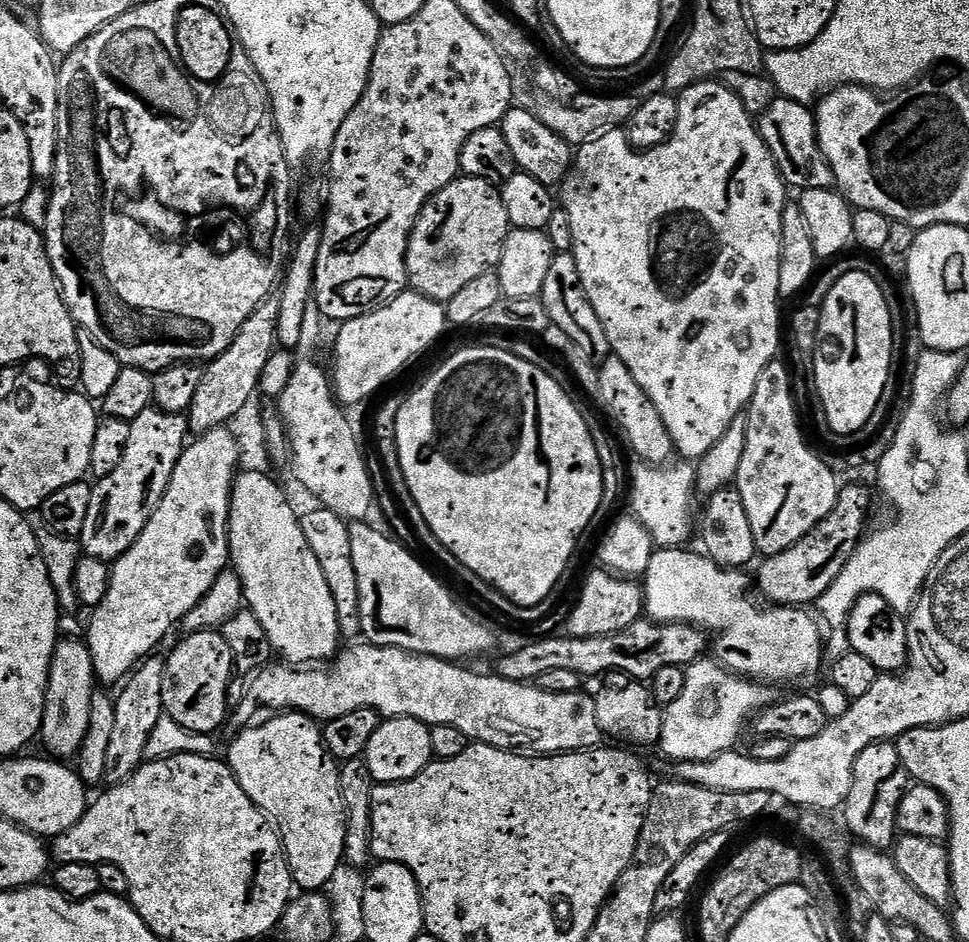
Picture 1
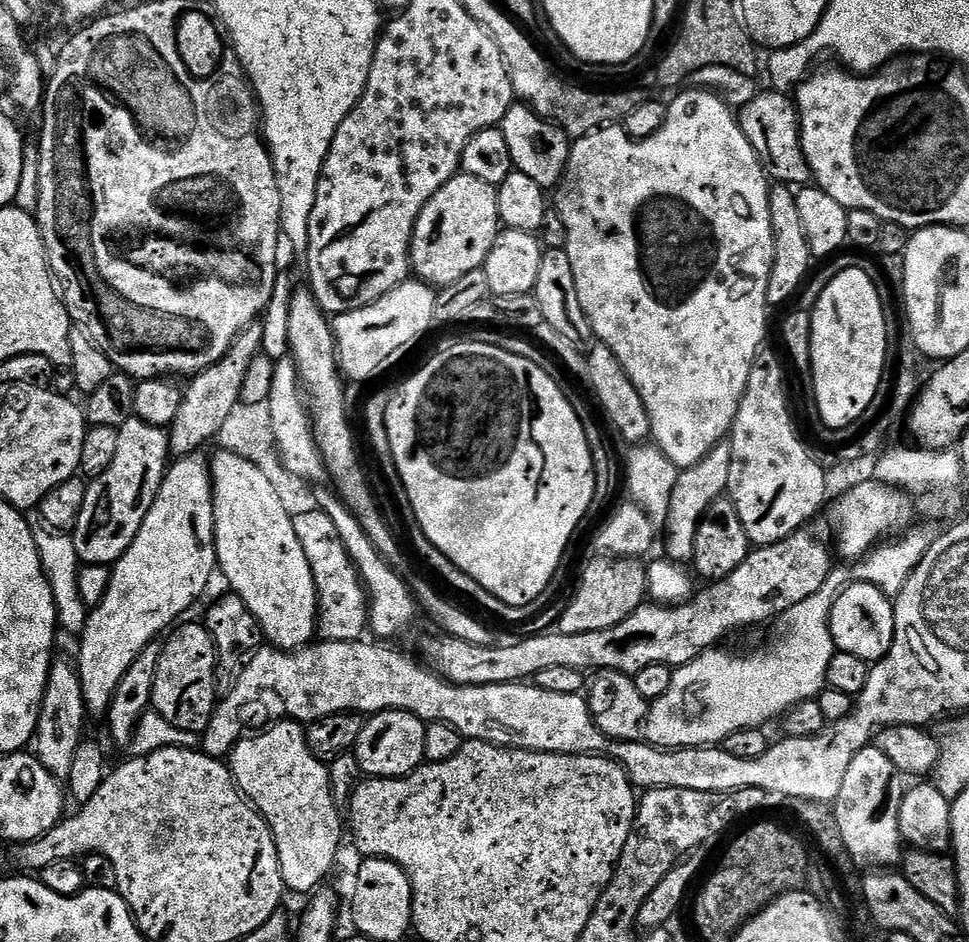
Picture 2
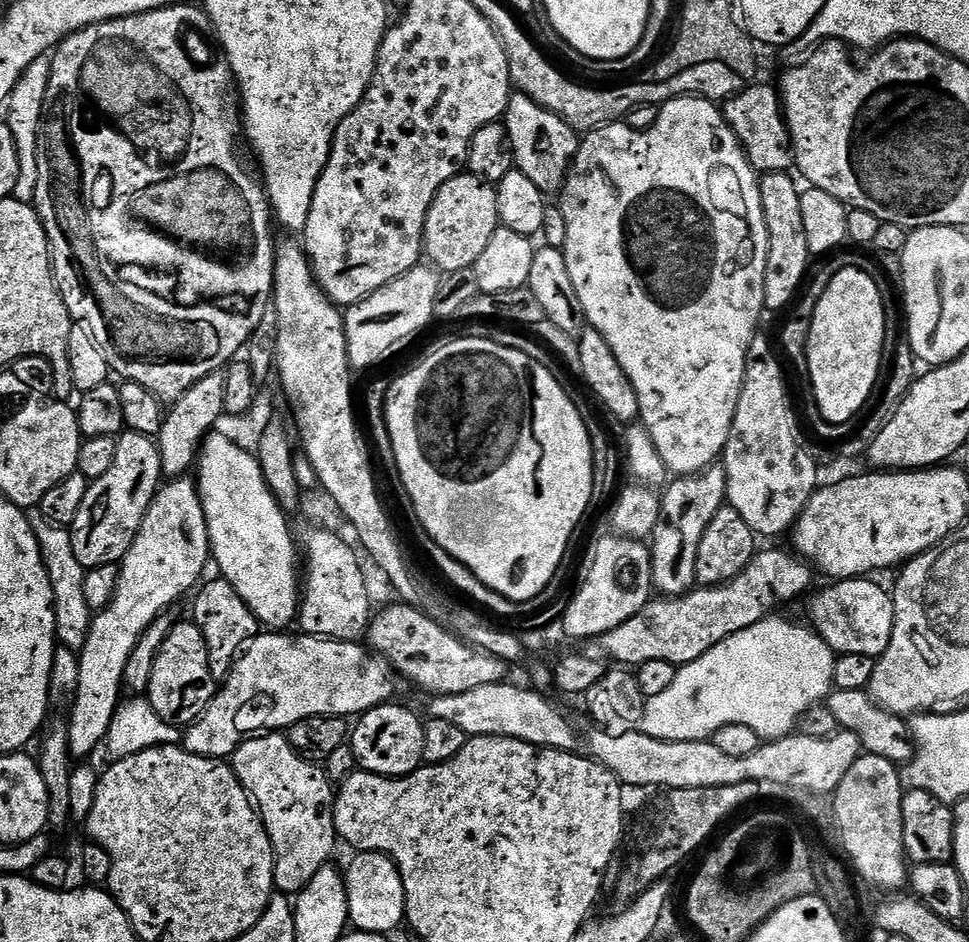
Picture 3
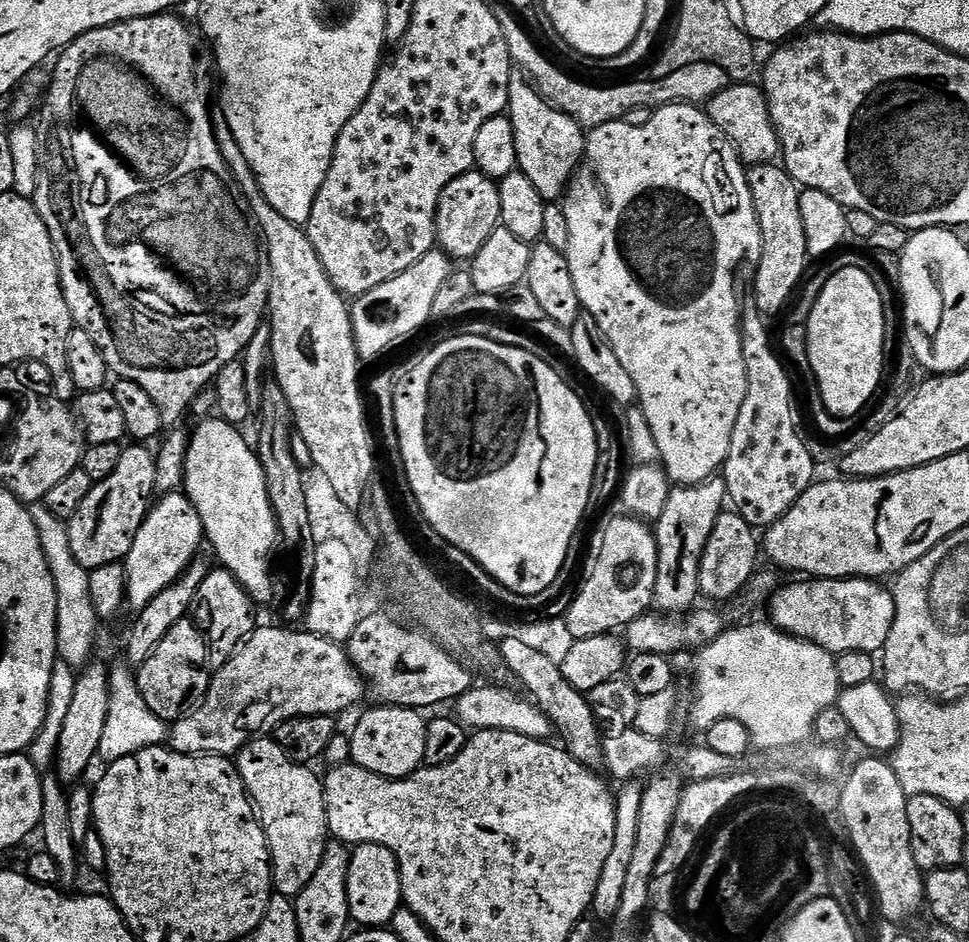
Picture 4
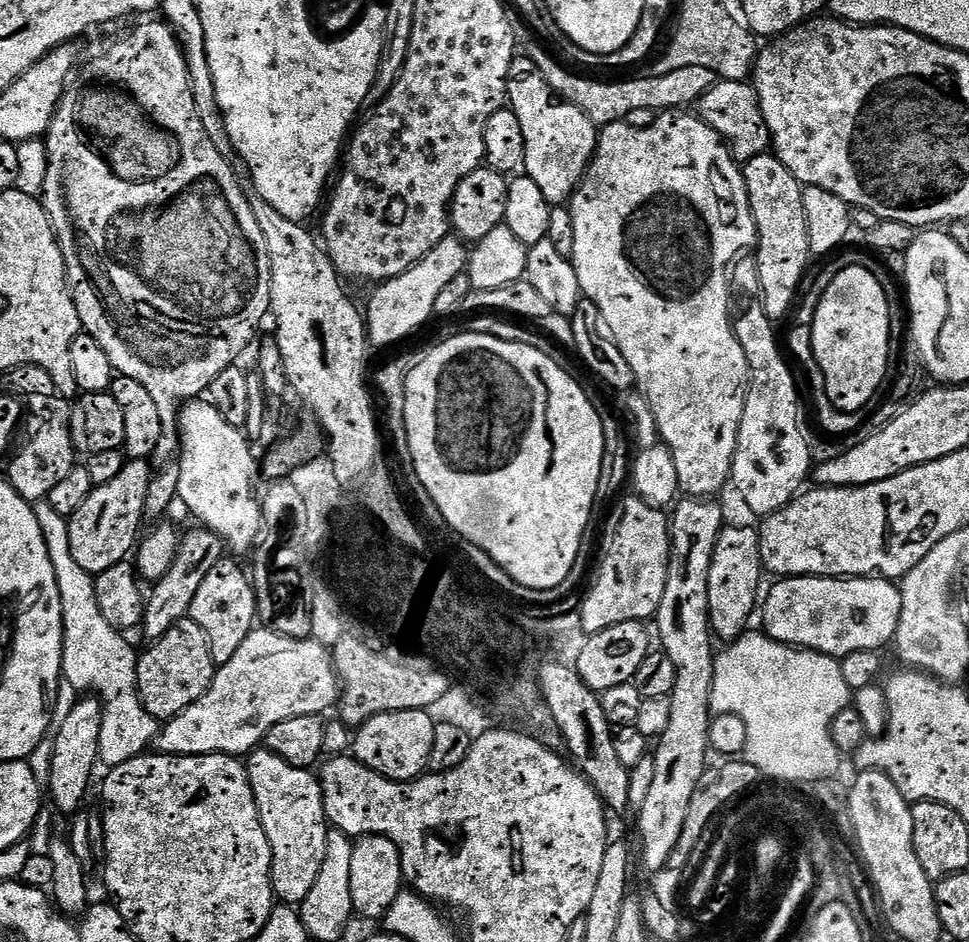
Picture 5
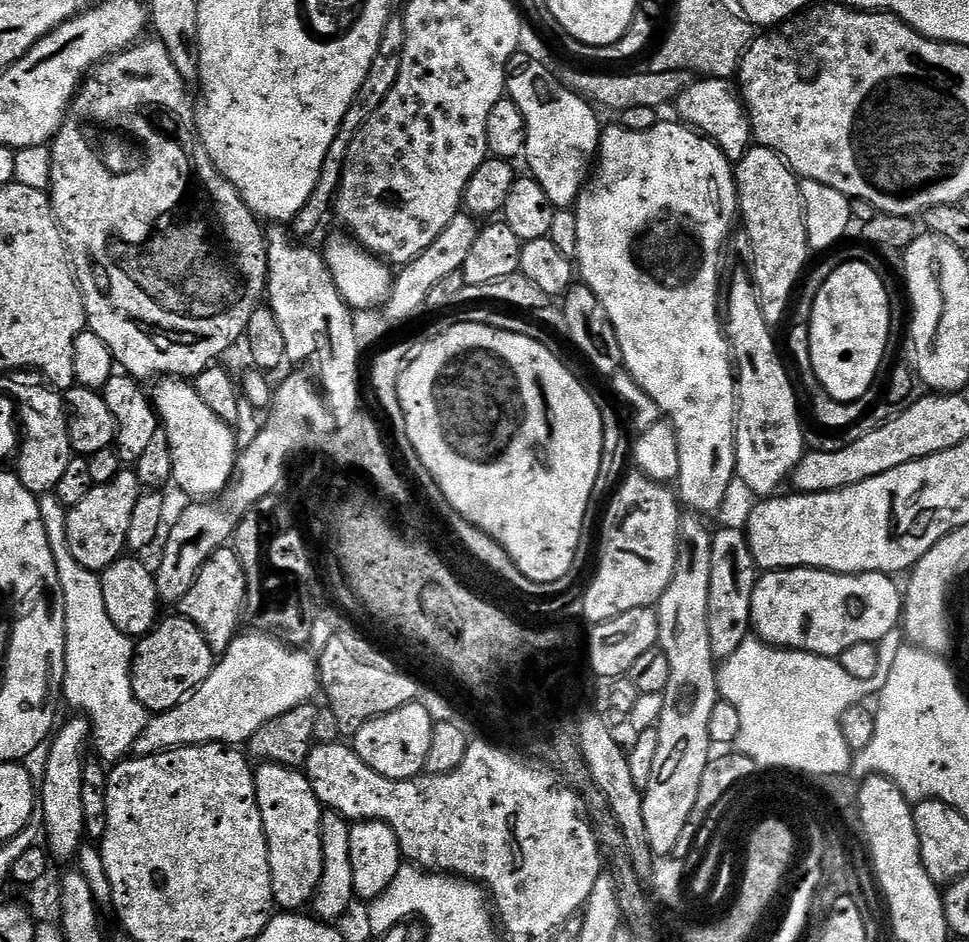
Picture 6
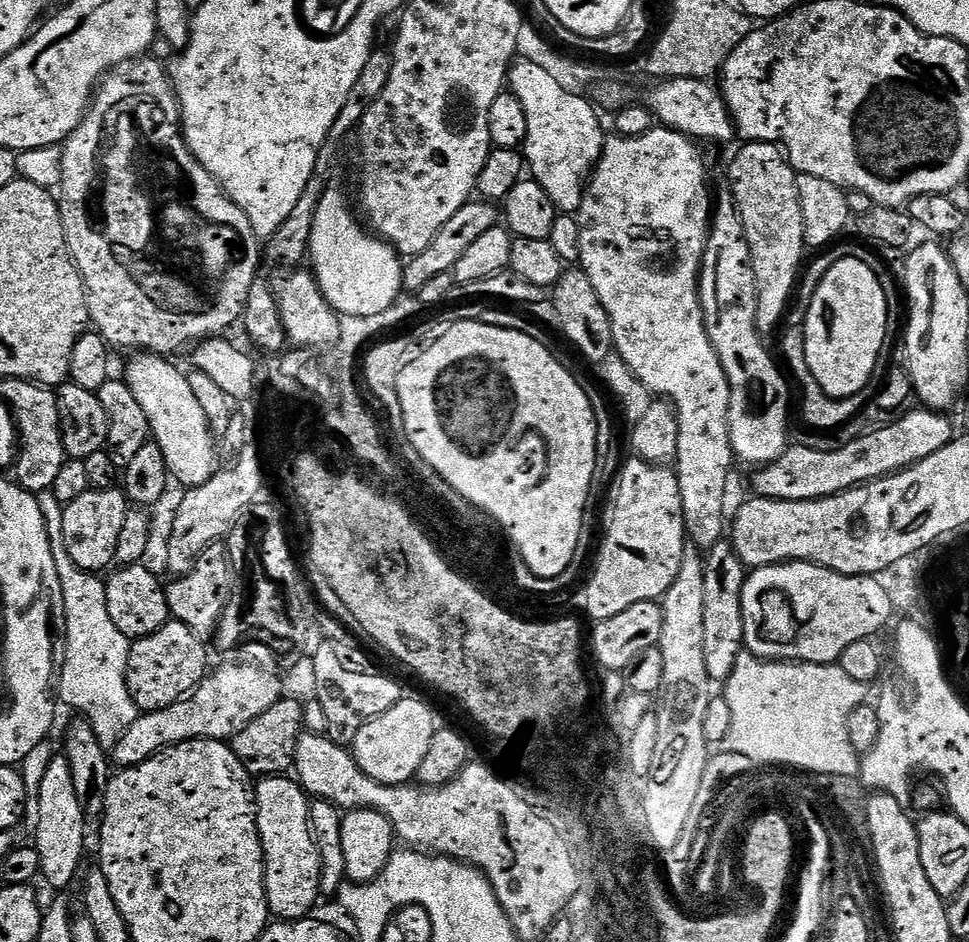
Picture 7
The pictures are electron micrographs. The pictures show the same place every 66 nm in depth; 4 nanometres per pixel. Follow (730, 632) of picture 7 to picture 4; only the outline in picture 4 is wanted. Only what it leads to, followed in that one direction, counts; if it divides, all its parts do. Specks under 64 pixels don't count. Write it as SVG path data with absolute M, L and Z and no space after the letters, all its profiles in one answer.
M725 510L720 513L718 522L714 526L714 530L710 533L710 542L706 542L706 550L702 554L702 562L700 563L700 594L701 597L707 598L709 601L720 602L716 600L735 601L740 593L744 591L744 587L751 582L753 576L758 571L756 559L761 559L762 544L758 539L757 529L746 522L746 518L742 518L739 512L735 510Z

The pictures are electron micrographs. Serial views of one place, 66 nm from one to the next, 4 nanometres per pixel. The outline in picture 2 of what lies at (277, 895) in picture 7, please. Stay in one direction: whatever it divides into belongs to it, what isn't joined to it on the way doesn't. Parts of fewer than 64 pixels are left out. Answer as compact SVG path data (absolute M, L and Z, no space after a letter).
M281 720L255 734L245 735L232 747L230 767L237 788L264 817L272 831L285 889L289 893L315 893L323 885L320 883L331 874L340 852L340 812L336 809L338 800L332 790L329 765L317 760L310 750L305 725L294 720Z

